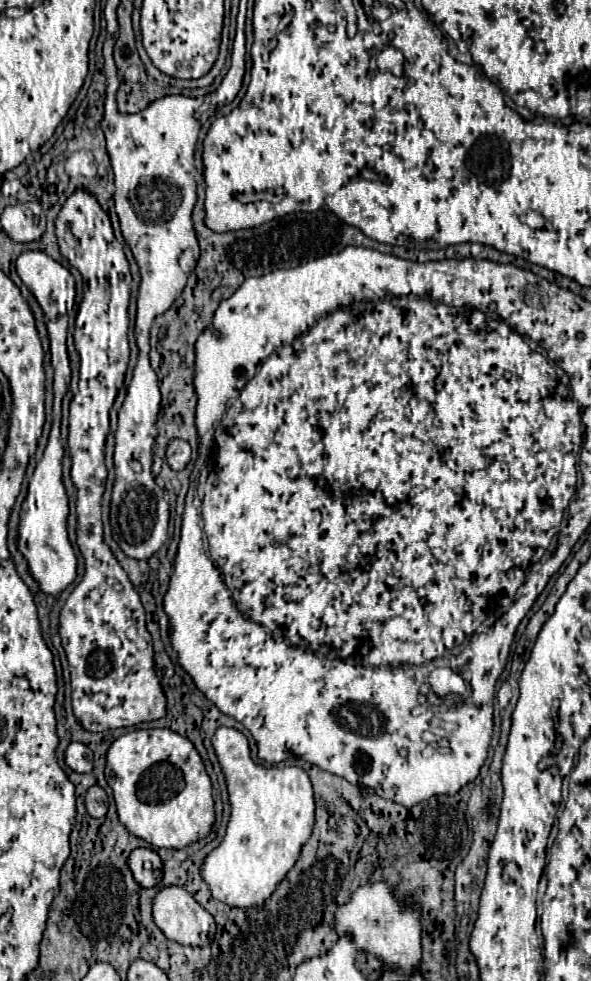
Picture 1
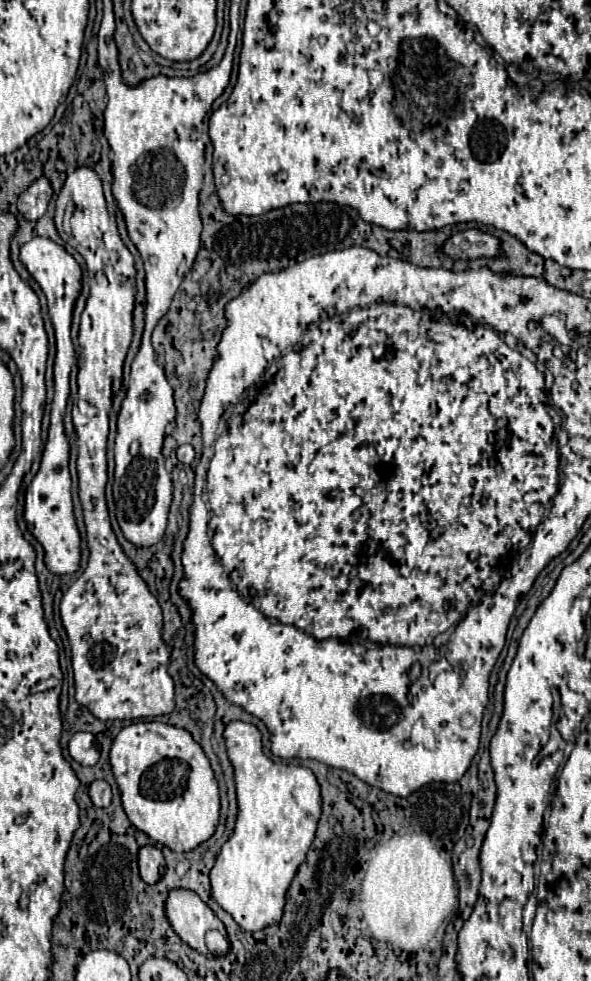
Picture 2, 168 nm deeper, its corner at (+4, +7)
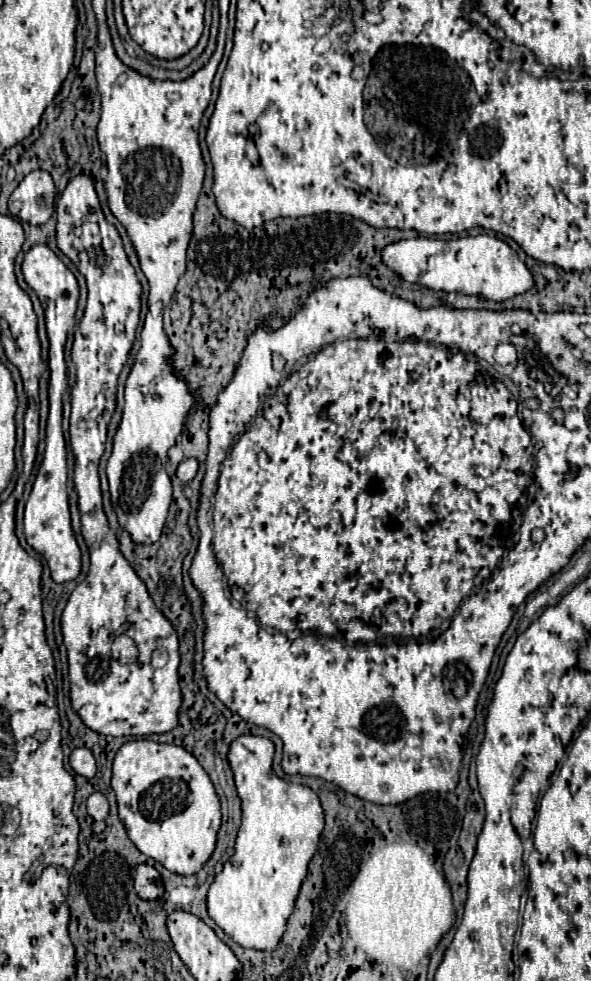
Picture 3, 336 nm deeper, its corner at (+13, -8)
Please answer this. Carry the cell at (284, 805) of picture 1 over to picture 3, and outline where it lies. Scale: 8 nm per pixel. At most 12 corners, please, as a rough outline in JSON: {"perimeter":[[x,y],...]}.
{"perimeter":[[240,736],[236,852],[208,890],[240,946],[284,934],[324,830],[318,794]]}

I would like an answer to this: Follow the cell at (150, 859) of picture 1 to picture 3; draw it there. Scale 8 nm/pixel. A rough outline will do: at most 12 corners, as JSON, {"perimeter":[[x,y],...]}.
{"perimeter":[[148,864],[136,868],[134,888],[142,900],[164,894],[160,872]]}

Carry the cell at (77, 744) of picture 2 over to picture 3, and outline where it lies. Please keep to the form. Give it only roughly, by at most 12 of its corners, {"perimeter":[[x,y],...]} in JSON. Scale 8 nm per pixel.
{"perimeter":[[88,748],[70,754],[70,766],[76,774],[92,778],[96,762]]}

